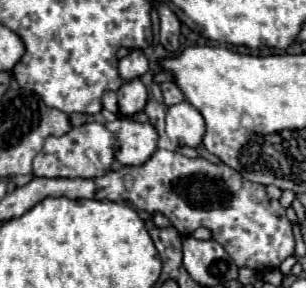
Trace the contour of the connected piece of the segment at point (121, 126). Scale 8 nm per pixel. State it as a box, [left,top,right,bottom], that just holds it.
[105,118,157,166]

